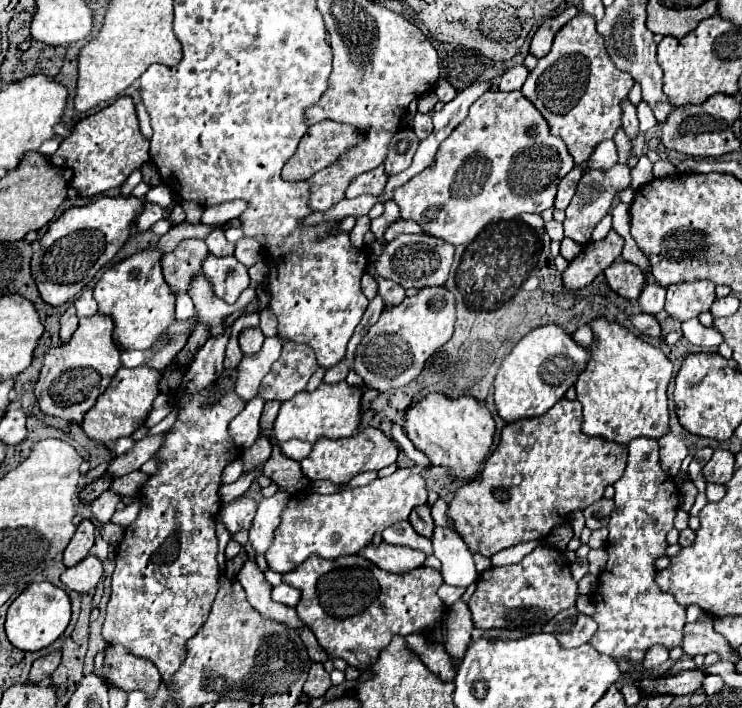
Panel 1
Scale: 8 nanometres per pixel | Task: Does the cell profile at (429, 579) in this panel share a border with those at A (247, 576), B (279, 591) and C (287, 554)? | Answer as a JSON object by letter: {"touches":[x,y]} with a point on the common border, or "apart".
{"A":{"touches":[298,616]},"B":{"touches":[295,588]},"C":{"touches":[320,557]}}

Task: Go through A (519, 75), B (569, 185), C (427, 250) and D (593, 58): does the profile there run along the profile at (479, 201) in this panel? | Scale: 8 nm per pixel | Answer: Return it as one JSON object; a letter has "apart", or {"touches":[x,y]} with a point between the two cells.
{"A":{"touches":[509,91]},"B":{"touches":[558,184]},"C":{"touches":[440,238]},"D":{"touches":[549,126]}}

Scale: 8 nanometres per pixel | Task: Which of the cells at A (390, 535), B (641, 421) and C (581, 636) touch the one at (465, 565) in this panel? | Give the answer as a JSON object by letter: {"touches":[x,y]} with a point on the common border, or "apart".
{"A":{"touches":[431,546]},"B":"apart","C":"apart"}

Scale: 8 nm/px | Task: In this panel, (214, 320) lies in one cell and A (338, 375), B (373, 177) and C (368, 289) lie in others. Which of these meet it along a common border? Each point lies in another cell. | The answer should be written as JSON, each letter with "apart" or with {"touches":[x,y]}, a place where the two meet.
{"A":"apart","B":"apart","C":"apart"}

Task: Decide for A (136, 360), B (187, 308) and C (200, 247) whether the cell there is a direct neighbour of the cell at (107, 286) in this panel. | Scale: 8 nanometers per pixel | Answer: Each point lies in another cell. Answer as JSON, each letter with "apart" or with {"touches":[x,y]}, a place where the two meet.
{"A":{"touches":[136,349]},"B":{"touches":[175,305]},"C":{"touches":[164,276]}}

